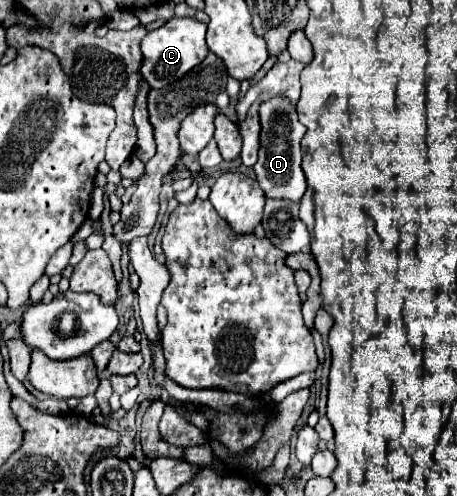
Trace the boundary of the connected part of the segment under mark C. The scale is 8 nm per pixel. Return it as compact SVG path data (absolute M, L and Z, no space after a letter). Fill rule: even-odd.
M172 17L168 23L162 27L150 31L142 39L142 77L152 89L162 89L176 79L180 79L186 71L202 63L202 59L208 55L208 45L206 45L206 25L196 21L196 19L184 19L184 17Z

